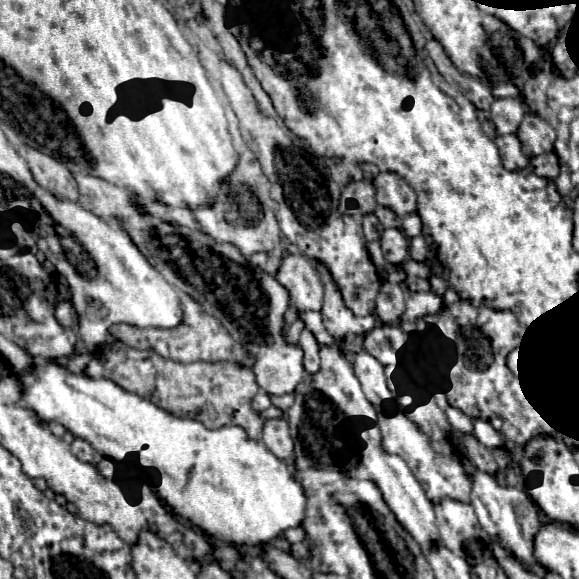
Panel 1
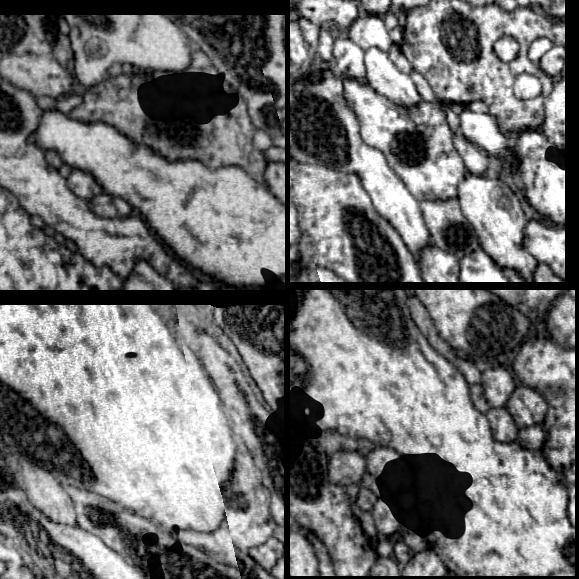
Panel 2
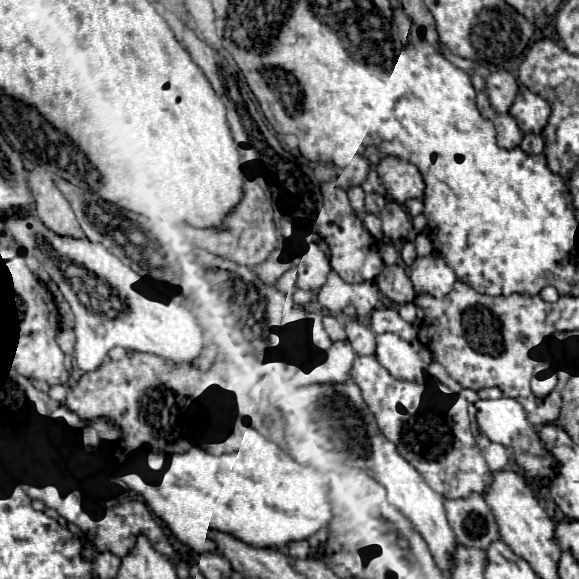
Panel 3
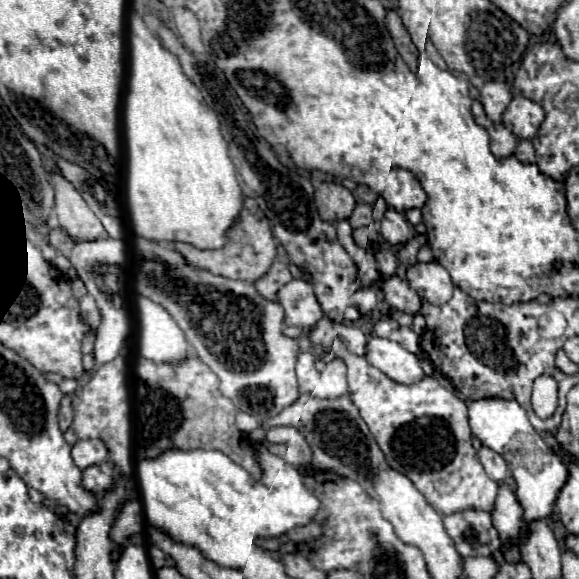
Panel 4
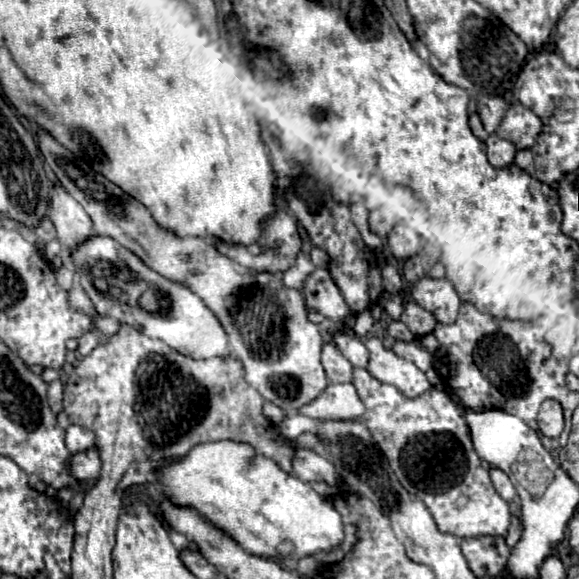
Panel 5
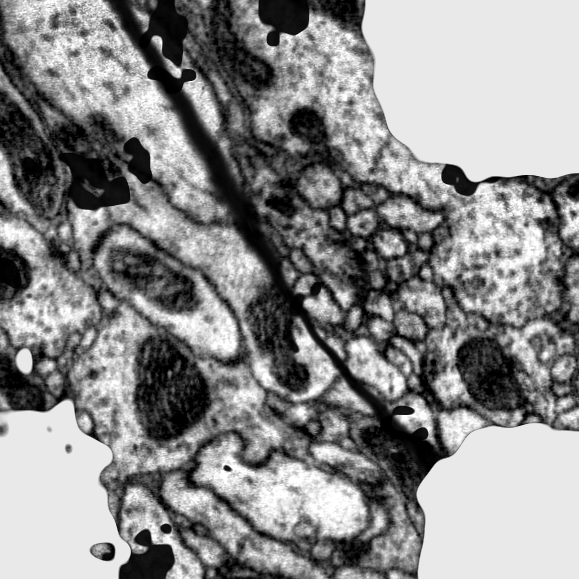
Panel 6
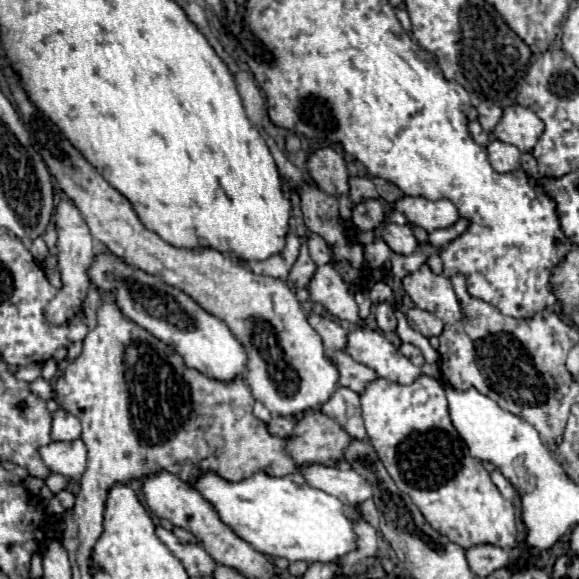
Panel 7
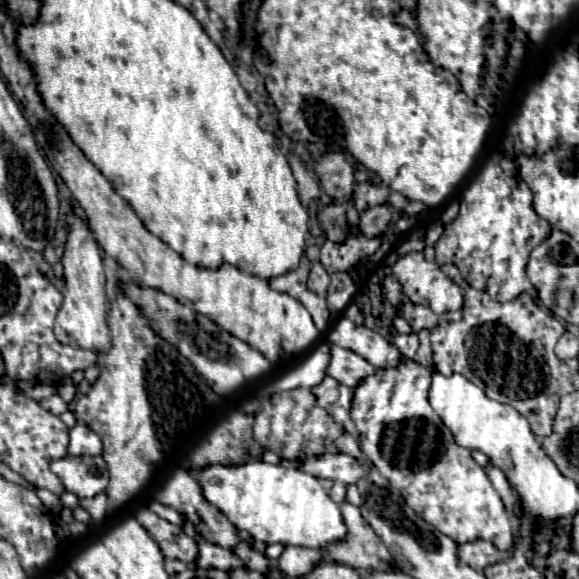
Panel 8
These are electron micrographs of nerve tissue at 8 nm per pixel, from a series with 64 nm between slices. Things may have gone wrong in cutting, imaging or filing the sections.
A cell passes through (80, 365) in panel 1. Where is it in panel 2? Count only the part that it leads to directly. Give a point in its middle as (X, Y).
(66, 106)

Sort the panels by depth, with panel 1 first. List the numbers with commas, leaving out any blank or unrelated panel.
1, 2, 3, 4, 5, 6, 7, 8

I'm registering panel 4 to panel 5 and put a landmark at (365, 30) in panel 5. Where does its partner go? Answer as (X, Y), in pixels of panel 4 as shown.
(359, 49)

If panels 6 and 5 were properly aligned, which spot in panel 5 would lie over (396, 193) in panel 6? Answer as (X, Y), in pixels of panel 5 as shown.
(396, 188)

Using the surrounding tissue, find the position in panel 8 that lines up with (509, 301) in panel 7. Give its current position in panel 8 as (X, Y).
(495, 288)

